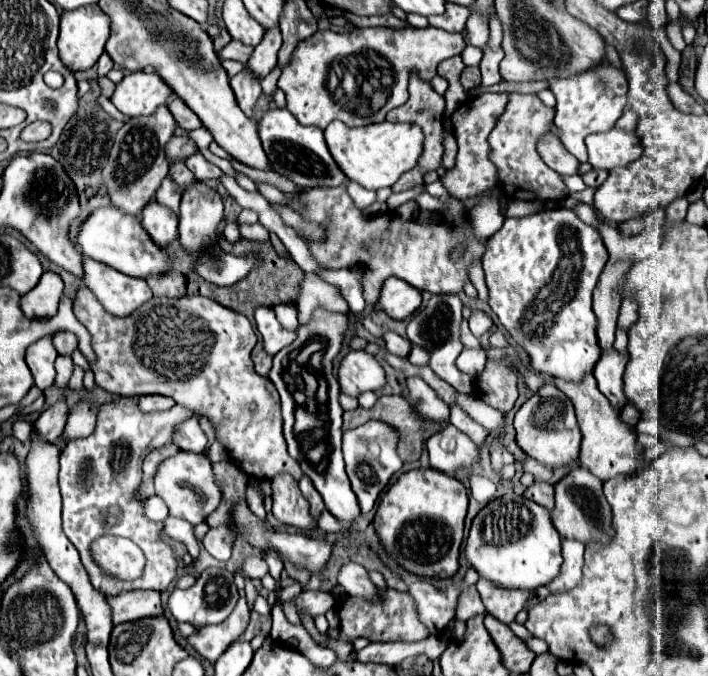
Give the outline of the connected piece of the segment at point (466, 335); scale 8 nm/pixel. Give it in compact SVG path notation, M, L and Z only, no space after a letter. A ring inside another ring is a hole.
M468 320L462 322L462 344L464 344L466 348L480 348L478 338L476 338L476 336L470 332L470 328L468 328Z

